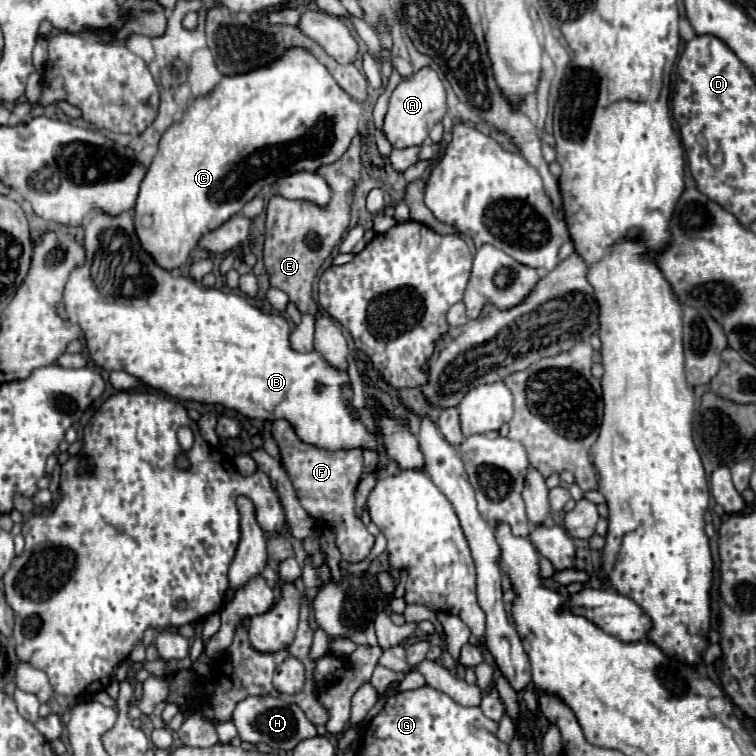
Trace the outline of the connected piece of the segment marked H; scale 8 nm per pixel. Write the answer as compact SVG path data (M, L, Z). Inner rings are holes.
M265 695L265 697L247 697L245 701L241 701L235 711L233 711L233 723L239 729L239 737L245 743L265 743L269 745L273 751L293 751L293 747L297 743L301 743L303 739L315 737L315 725L309 723L309 719L305 717L305 713L295 705L295 703L287 703L283 699Z

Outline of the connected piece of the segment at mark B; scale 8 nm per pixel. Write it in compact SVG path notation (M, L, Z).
M101 209L93 211L93 215L89 217L89 221L85 223L85 235L83 235L83 247L85 247L85 261L79 263L71 275L69 275L69 281L65 285L65 293L63 293L63 307L65 307L65 315L71 323L77 323L85 335L85 341L87 341L87 355L89 355L89 361L93 361L97 367L105 369L105 371L125 371L133 377L137 377L143 385L151 387L151 389L157 389L157 391L163 391L179 401L197 401L197 403L211 403L211 405L223 405L227 409L233 409L245 417L251 417L251 419L287 419L295 429L297 429L297 435L305 441L305 443L313 443L317 447L325 447L325 449L351 449L351 447L363 447L363 449L379 449L385 447L389 451L389 457L395 459L401 467L405 469L423 469L425 467L425 461L423 461L423 453L419 449L419 443L417 443L417 437L409 431L409 423L407 419L389 419L385 417L385 409L377 405L377 411L383 415L381 421L377 421L377 427L381 427L381 433L377 435L371 435L365 431L363 423L359 421L357 415L351 415L349 413L349 399L345 397L345 389L343 385L349 383L349 375L347 373L341 373L333 367L329 367L321 355L317 355L315 351L311 353L297 353L289 347L289 323L285 317L281 315L267 315L259 309L255 309L245 297L239 297L237 293L227 293L227 291L221 291L221 289L209 289L209 287L203 287L201 283L193 281L191 277L181 277L181 275L173 275L165 269L161 269L149 253L143 251L143 247L139 245L139 239L135 235L135 229L133 229L133 215L131 211L123 211L121 215L107 215L103 213Z

